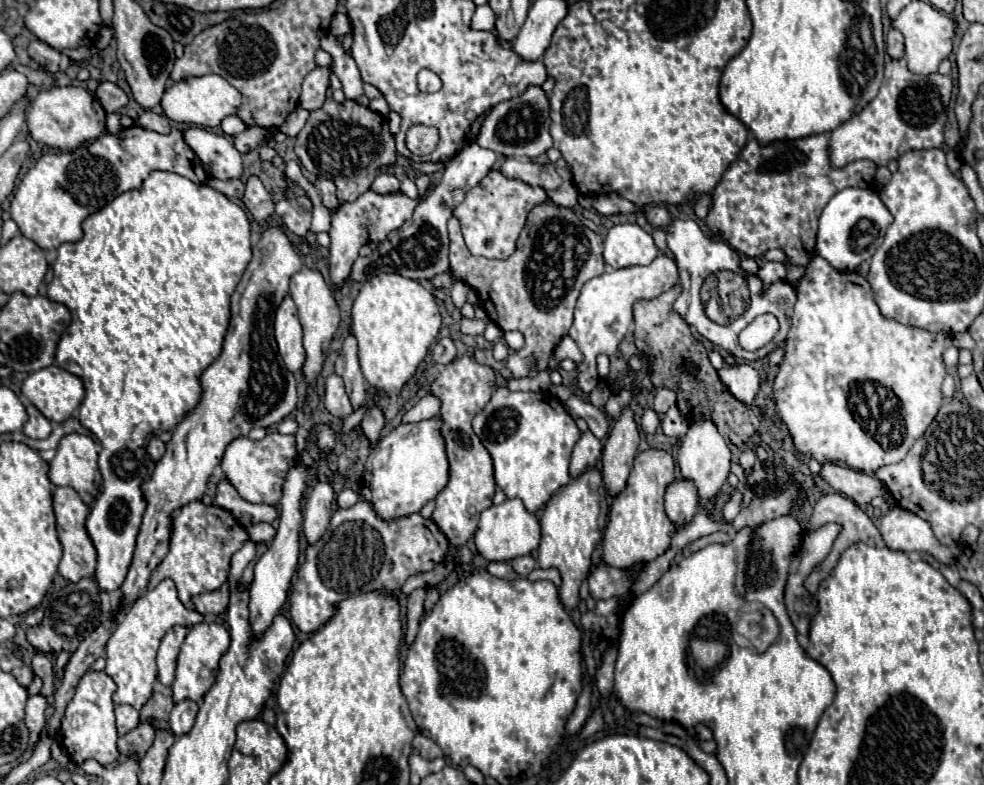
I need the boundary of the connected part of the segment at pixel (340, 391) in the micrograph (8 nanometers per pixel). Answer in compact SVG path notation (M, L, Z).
M334 373L326 379L326 395L324 395L324 405L326 409L338 417L338 419L344 419L348 417L354 409L352 409L352 403L348 399L348 393L344 389L344 381Z

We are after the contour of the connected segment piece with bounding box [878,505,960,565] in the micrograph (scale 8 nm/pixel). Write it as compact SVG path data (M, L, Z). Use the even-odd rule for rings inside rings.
M898 505L878 519L878 529L884 543L890 549L906 553L910 551L930 553L940 563L946 565L952 565L960 555L960 547L946 547L934 537L928 521L920 519L918 515L912 515L910 511L904 511Z

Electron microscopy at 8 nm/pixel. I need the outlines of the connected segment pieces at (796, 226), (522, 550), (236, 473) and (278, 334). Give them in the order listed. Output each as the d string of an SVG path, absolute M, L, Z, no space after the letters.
M822 133L802 139L772 141L768 145L760 145L756 139L750 139L740 157L726 169L720 183L714 187L714 205L706 217L706 225L712 233L720 235L736 251L748 257L760 257L768 249L782 249L792 263L808 265L814 253L816 227L824 203L828 203L828 199L832 199L832 195L844 187L872 187L874 173L876 165L872 161L854 161L842 169L832 169L828 161L828 137Z
M506 499L504 503L492 505L482 511L474 541L476 541L478 553L488 561L510 561L520 555L530 555L538 547L540 523L530 511L526 511L520 499Z
M270 433L260 441L252 441L248 437L234 439L224 453L222 459L222 475L234 485L234 489L240 493L244 501L250 503L266 503L266 505L278 505L282 497L282 483L288 473L298 463L298 451L296 451L296 439L294 435L280 435Z
M286 295L280 303L274 319L274 337L278 343L278 353L284 359L288 371L296 373L302 369L304 363L304 347L302 347L302 327L298 325L296 305Z

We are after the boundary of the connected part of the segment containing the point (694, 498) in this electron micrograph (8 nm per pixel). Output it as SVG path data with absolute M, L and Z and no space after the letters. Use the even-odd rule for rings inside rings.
M678 477L674 479L664 493L666 513L676 523L676 527L688 523L692 515L698 511L698 493L696 485L690 479Z

